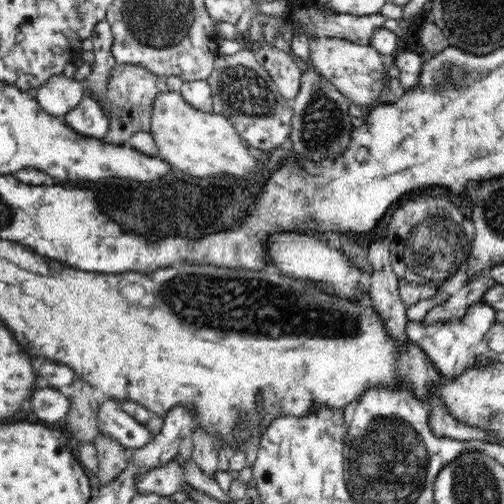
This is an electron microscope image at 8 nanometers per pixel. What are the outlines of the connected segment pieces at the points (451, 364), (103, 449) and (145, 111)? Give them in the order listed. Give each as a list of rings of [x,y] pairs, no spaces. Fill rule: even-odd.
[[[478,302],[468,310],[468,314],[462,318],[460,323],[450,321],[430,327],[423,326],[422,322],[409,323],[406,327],[407,338],[410,343],[414,343],[424,353],[426,361],[436,369],[443,380],[448,380],[448,378],[454,380],[454,378],[462,376],[464,370],[473,367],[478,344],[483,341],[486,332],[495,324],[495,311]]]
[[[99,431],[93,445],[97,450],[99,470],[96,474],[99,476],[101,484],[111,481],[122,470],[126,470],[131,450],[116,441],[112,435]]]
[[[117,63],[112,70],[110,70],[110,80],[108,80],[108,92],[106,92],[106,103],[110,103],[114,116],[112,116],[109,129],[114,143],[127,144],[129,138],[138,132],[151,132],[151,116],[154,110],[154,100],[158,94],[162,92],[180,92],[183,80],[176,75],[159,75],[150,68],[140,65],[140,63]]]

